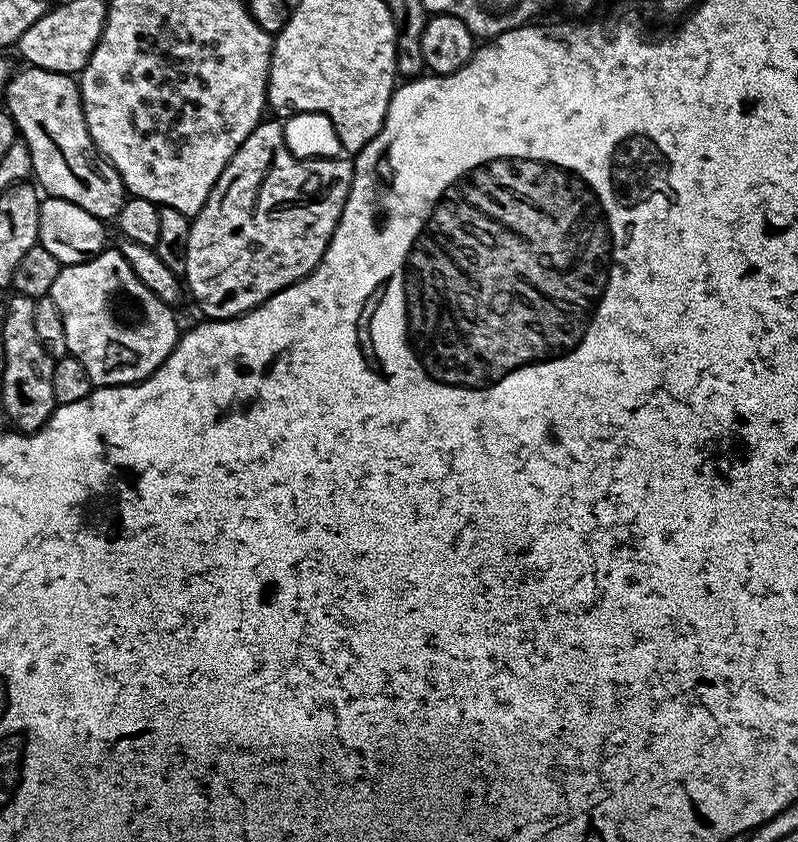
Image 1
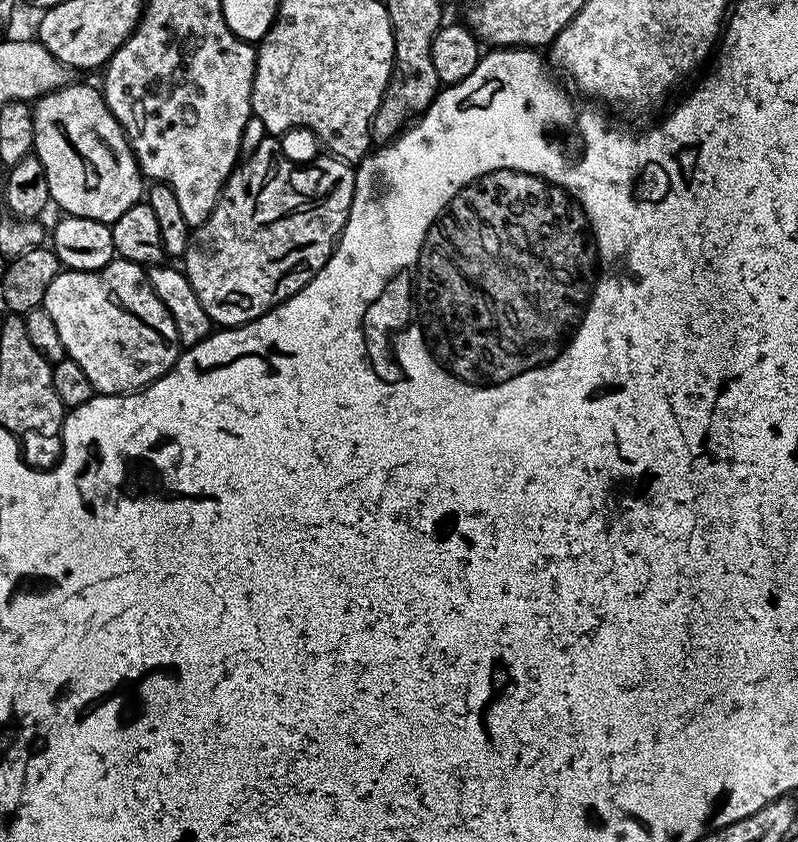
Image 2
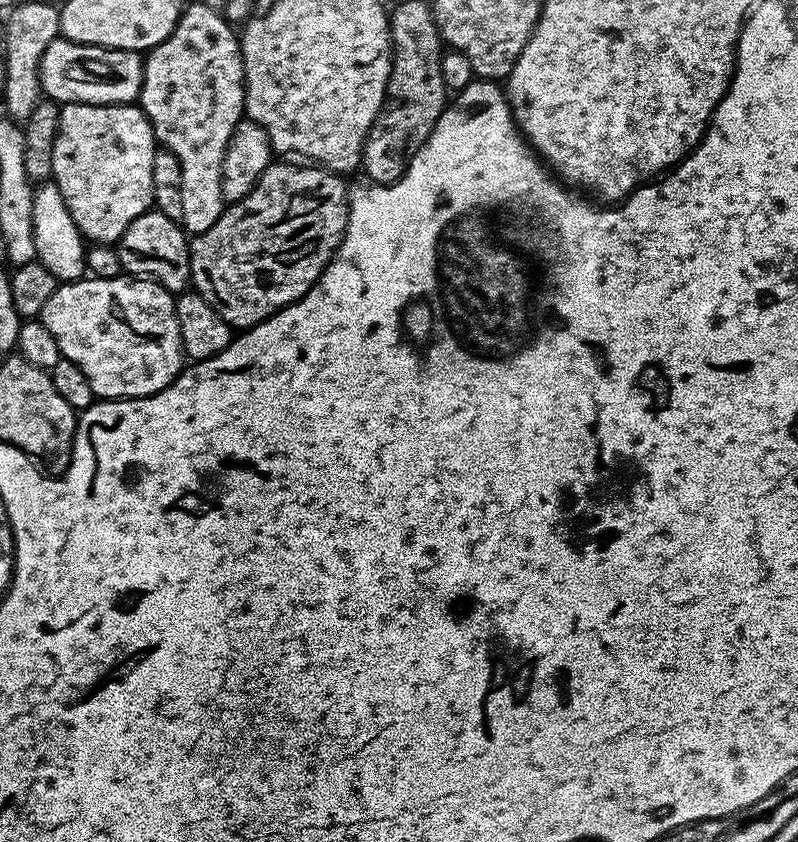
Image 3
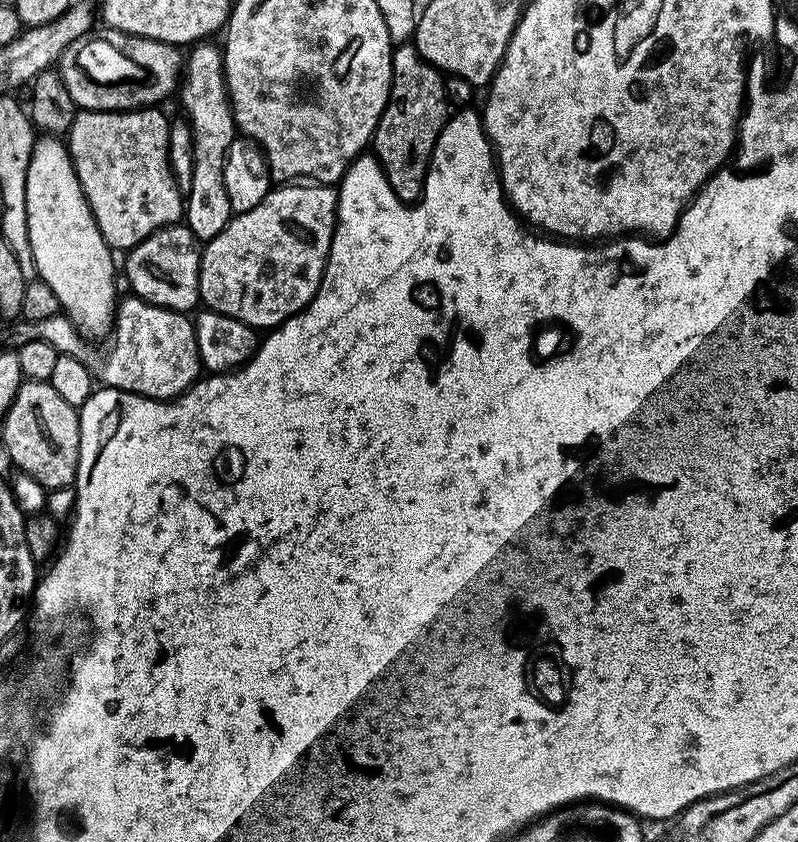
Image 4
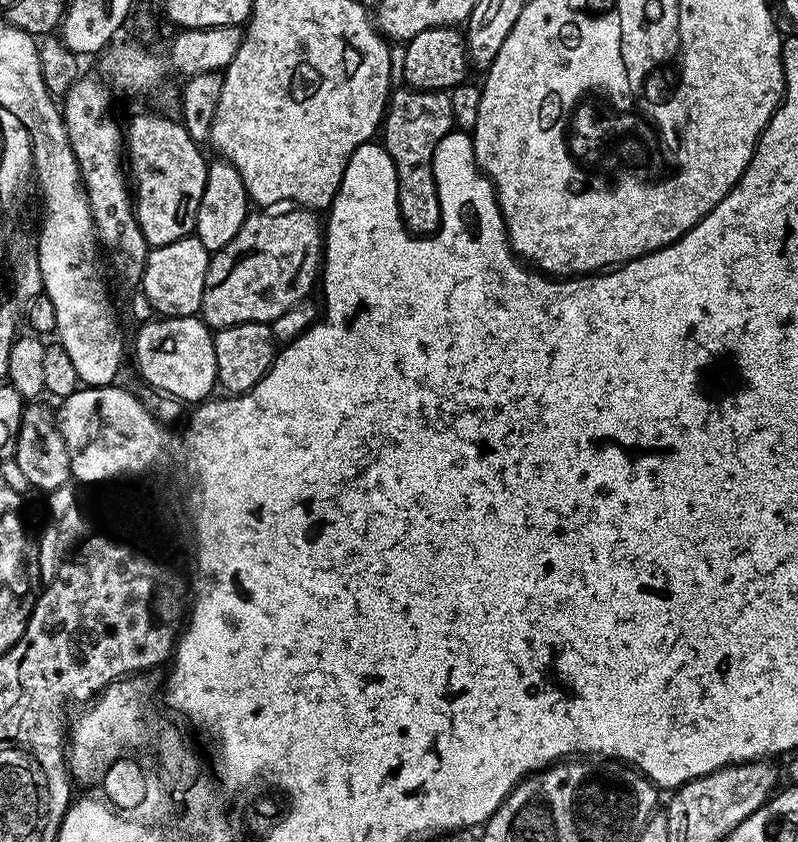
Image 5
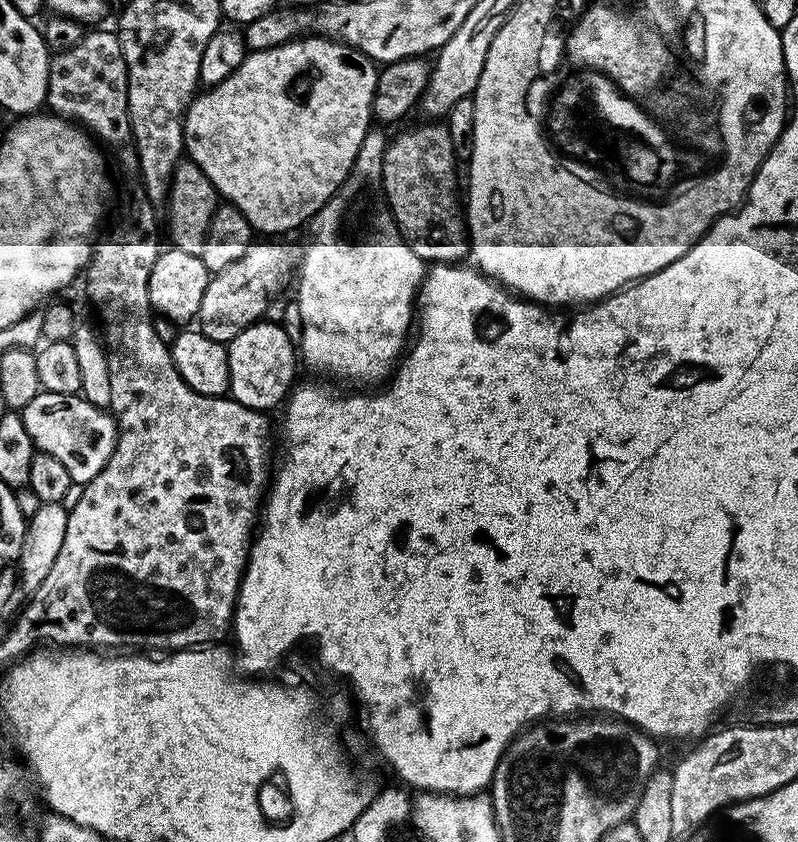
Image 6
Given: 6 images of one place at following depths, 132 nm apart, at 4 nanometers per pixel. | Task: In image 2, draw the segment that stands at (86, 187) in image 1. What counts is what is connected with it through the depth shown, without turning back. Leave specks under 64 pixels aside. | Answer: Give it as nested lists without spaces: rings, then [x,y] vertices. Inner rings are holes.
[[[69,82],[65,88],[48,92],[35,101],[32,108],[34,122],[34,155],[46,170],[50,186],[51,203],[57,204],[61,213],[82,218],[94,218],[111,226],[130,206],[141,203],[146,192],[146,177],[128,145],[128,135],[122,130],[118,118],[106,106],[103,91],[92,84]]]

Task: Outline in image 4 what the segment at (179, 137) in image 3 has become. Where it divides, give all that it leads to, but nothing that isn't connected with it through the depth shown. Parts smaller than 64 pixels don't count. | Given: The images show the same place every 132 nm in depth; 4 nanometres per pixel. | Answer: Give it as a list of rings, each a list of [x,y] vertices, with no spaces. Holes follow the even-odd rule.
[[[200,42],[187,53],[179,96],[194,138],[194,178],[186,193],[186,223],[197,240],[207,242],[222,234],[234,215],[223,181],[223,167],[227,148],[238,136],[238,129],[232,117],[232,103],[228,101],[228,84],[224,81],[224,57],[217,45],[215,48],[212,42]]]

